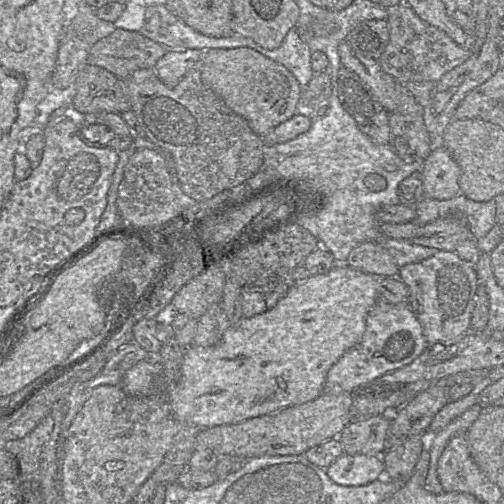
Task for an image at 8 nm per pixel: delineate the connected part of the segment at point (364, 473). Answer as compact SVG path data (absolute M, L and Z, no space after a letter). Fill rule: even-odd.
M343 453L326 468L326 474L336 484L360 486L378 479L383 470L381 456Z

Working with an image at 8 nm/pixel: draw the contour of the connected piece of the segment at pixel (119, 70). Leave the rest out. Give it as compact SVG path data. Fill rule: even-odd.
M116 29L92 46L86 63L104 68L124 81L137 70L154 68L165 54L162 45L139 32Z

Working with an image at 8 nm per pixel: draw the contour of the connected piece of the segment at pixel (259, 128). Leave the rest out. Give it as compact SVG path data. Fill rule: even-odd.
M247 47L206 50L202 64L203 84L215 92L229 109L244 118L259 137L266 136L296 114L301 87L282 64Z

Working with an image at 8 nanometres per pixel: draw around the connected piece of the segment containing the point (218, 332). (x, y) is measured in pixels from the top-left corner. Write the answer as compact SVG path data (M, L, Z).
M221 300L220 303L213 304L198 319L193 346L210 347L216 345L229 327L230 322Z

